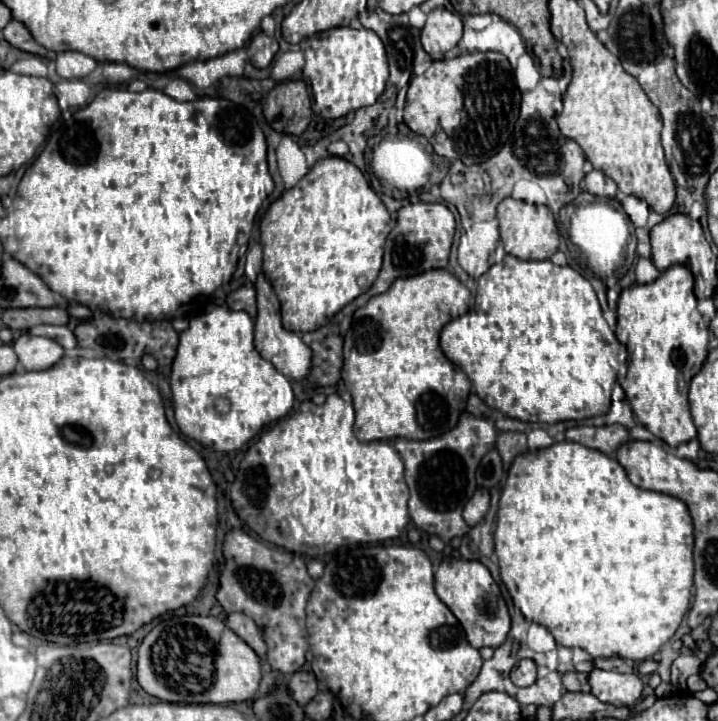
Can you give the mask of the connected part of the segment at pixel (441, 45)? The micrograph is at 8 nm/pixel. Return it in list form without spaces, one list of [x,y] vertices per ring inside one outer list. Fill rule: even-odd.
[[[437,7],[427,15],[427,23],[421,31],[421,43],[429,55],[445,53],[461,41],[461,35],[463,35],[461,17],[443,7]]]

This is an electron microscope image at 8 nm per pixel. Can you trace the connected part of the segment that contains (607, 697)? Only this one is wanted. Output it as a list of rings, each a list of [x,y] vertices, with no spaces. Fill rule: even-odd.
[[[593,669],[589,673],[591,693],[603,703],[611,705],[635,705],[643,695],[643,679],[637,673],[625,675],[617,671]]]

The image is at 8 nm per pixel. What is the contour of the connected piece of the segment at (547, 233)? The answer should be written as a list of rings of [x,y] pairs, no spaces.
[[[507,197],[497,207],[497,219],[499,219],[501,241],[509,255],[515,255],[525,261],[543,261],[543,259],[549,259],[559,247],[557,225],[555,225],[553,213],[545,205],[537,207],[537,205],[529,205],[525,201],[515,201]]]

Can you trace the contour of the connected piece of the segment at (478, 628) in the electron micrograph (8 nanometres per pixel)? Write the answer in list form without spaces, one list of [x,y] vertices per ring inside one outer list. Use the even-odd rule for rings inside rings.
[[[445,559],[435,573],[435,593],[459,619],[473,647],[495,649],[505,643],[511,627],[511,617],[499,585],[493,581],[489,569],[481,561]]]

